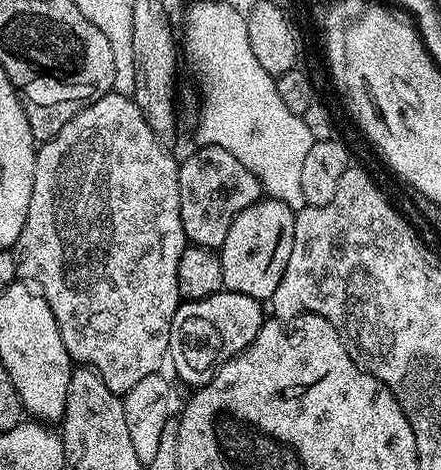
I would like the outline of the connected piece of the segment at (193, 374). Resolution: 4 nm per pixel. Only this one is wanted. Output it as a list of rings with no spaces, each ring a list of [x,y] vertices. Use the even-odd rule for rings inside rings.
[[[232,292],[182,301],[169,333],[167,358],[171,366],[173,362],[174,372],[189,388],[206,386],[217,367],[232,360],[236,354],[242,354],[255,340],[262,324],[267,321],[266,315],[261,315],[261,306],[258,299]]]

